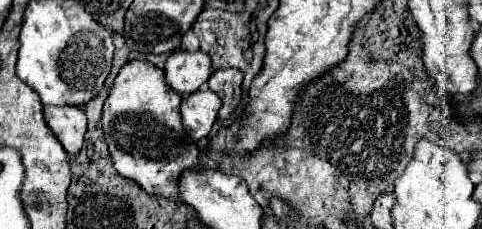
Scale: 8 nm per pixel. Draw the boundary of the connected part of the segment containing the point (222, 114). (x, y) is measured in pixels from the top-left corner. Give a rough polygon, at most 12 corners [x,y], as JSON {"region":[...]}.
{"region":[[238,68],[214,70],[210,90],[222,98],[218,112],[226,120],[242,102]]}

